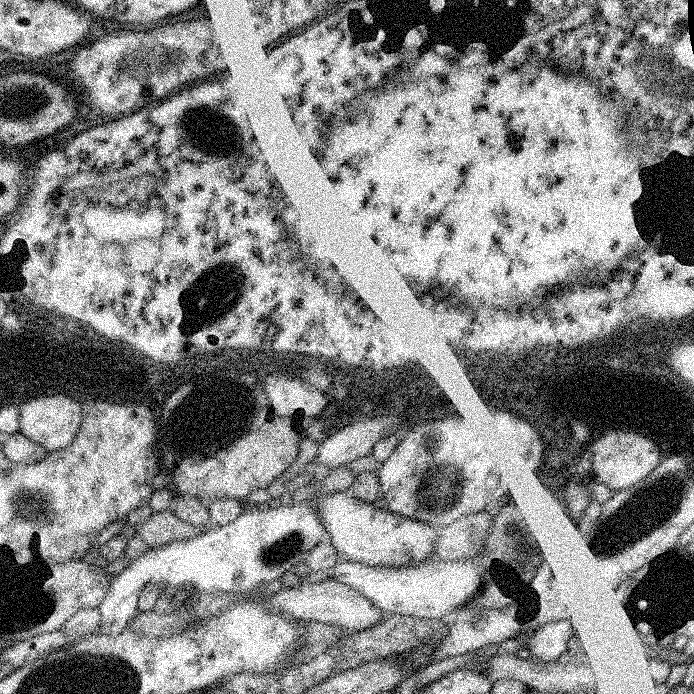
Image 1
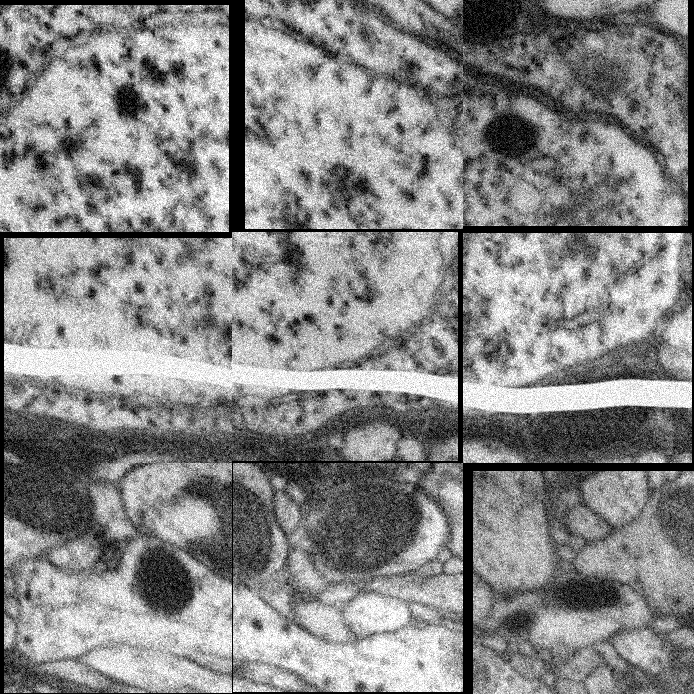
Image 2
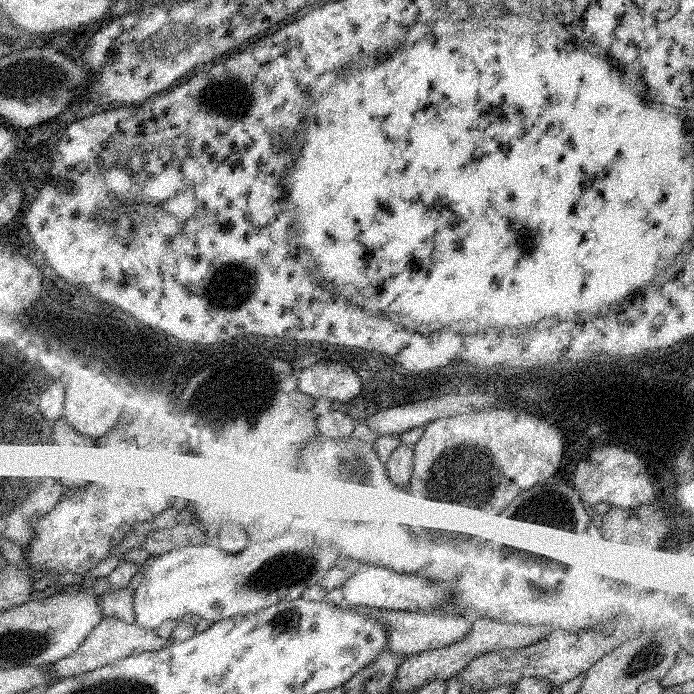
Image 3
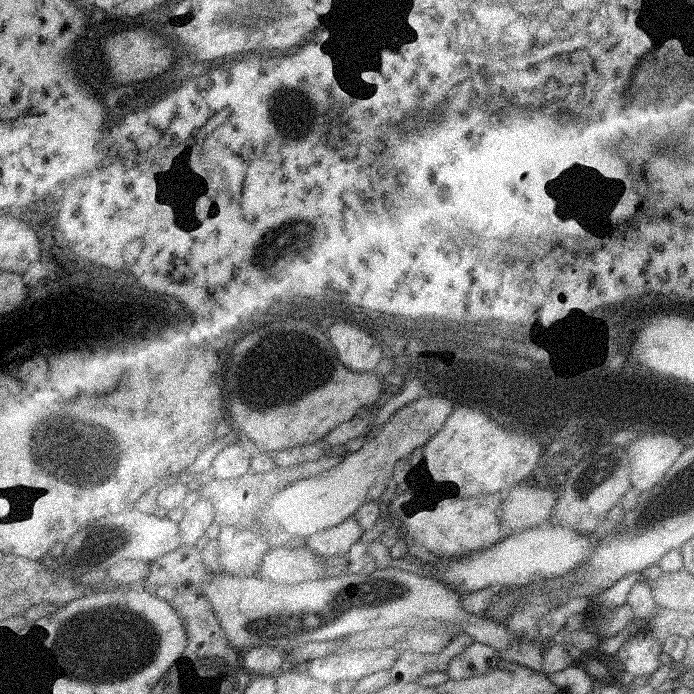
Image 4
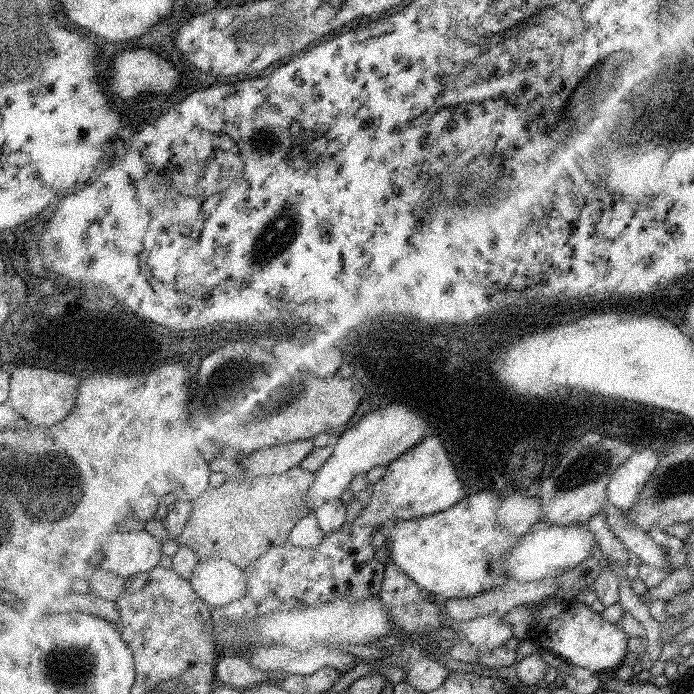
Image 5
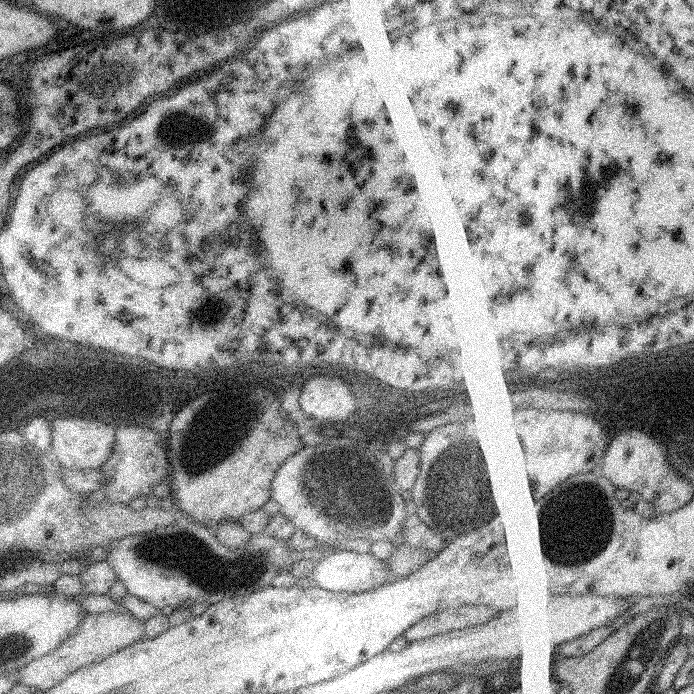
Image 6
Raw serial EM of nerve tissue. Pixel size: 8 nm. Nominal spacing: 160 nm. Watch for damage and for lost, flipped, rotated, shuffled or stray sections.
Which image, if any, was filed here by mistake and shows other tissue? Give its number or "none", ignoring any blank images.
none

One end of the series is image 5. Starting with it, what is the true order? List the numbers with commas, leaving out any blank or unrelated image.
5, 4, 1, 3, 6, 2

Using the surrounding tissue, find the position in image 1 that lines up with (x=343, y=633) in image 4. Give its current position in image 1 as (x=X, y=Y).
(x=311, y=666)

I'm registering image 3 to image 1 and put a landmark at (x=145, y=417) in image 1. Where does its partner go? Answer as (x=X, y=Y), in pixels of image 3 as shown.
(x=176, y=394)

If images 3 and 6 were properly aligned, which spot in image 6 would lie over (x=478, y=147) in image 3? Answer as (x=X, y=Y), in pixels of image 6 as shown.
(x=483, y=151)

